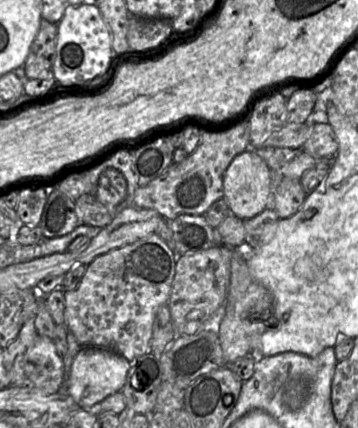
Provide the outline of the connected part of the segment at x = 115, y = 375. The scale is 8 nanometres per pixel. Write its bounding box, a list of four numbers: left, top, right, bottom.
[68,348,129,411]

